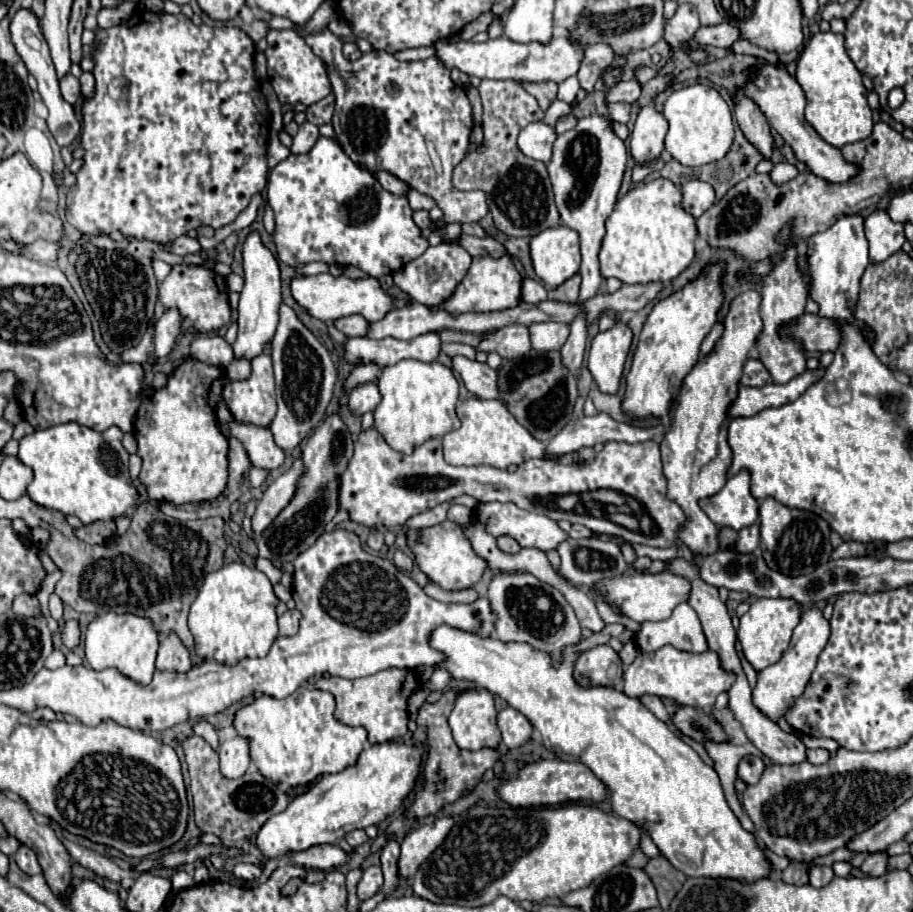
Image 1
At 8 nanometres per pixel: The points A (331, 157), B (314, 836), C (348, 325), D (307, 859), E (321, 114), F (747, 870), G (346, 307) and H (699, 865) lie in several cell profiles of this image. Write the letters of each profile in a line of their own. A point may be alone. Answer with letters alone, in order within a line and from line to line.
A
B
C
D
E
F H
G

